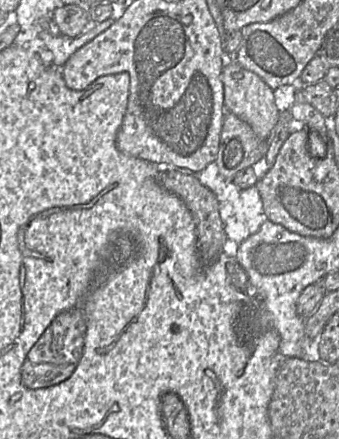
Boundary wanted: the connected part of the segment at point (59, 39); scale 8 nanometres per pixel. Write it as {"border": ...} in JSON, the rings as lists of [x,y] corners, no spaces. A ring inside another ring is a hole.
{"border":[[[109,17],[107,20],[98,23],[90,31],[73,38],[59,33],[50,33],[44,29],[40,32],[39,38],[44,42],[46,49],[53,55],[53,66],[62,68],[76,50],[104,32],[114,22],[114,19]]]}

